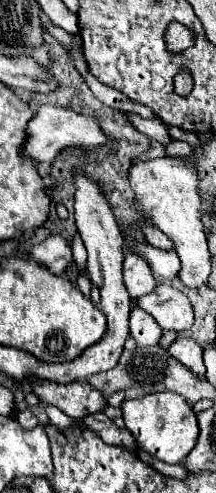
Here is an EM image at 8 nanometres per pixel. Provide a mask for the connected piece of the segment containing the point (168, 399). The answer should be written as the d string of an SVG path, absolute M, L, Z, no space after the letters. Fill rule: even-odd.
M152 393L138 399L126 399L122 403L126 429L132 431L138 445L152 457L176 465L194 449L198 439L198 423L192 407L178 393Z

